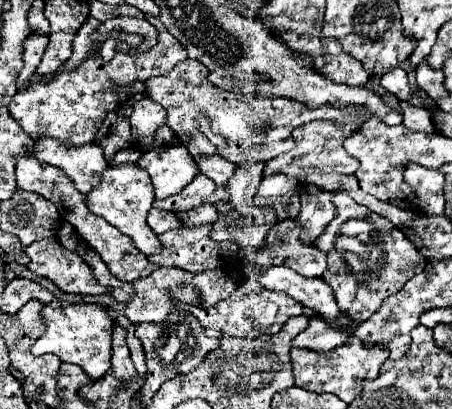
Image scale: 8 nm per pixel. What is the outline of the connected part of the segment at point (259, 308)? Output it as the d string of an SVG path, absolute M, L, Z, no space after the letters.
M252 279L238 285L236 291L228 299L216 303L208 311L190 307L190 313L206 329L206 335L216 337L216 339L222 339L222 337L248 337L248 339L254 339L254 337L260 337L260 335L274 335L282 329L282 325L290 317L302 315L302 311L304 311L304 307L298 301L294 301L292 297L288 297L284 293L268 291Z

